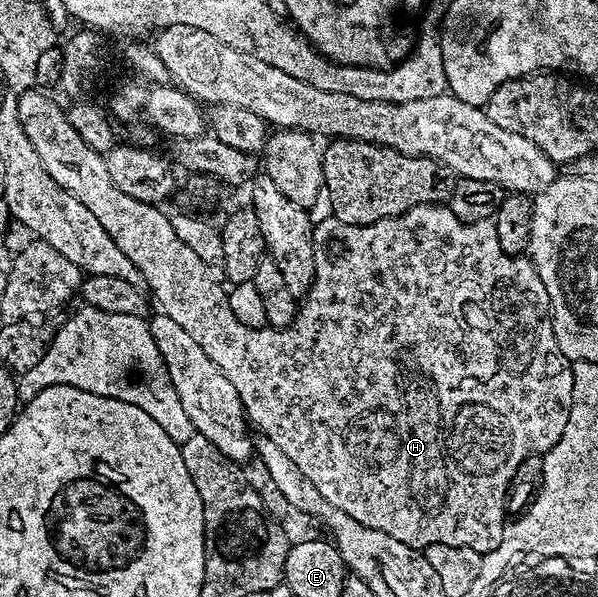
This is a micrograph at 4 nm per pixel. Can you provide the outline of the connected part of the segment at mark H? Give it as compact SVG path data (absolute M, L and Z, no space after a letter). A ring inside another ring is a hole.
M30 90L18 93L19 105L17 106L17 114L19 115L21 126L25 130L25 138L29 138L29 142L33 142L33 150L37 150L37 158L41 158L41 166L45 166L45 170L49 170L49 178L53 178L53 182L57 182L57 186L69 190L69 194L73 194L73 198L77 198L77 202L89 206L90 212L97 217L97 222L101 222L101 226L105 226L105 234L109 234L109 238L113 238L113 242L117 242L117 247L125 254L125 258L129 258L129 262L133 262L133 266L137 266L137 270L141 270L143 284L149 289L154 303L155 300L159 303L158 311L164 316L173 318L173 322L177 322L177 326L181 326L181 330L186 330L192 336L193 342L197 342L197 346L201 346L201 350L205 350L205 354L209 354L209 358L213 358L213 362L217 362L221 374L225 374L225 378L229 378L229 382L233 382L233 390L237 390L237 394L241 398L243 411L248 421L256 429L259 427L258 431L262 435L268 436L273 442L277 442L277 446L281 446L281 450L285 450L285 454L289 458L293 458L293 462L297 462L297 470L301 470L301 474L305 474L305 478L309 478L309 482L313 482L313 486L317 486L321 498L325 498L325 502L337 506L337 510L343 510L345 514L349 514L349 518L355 518L357 522L361 522L361 526L369 526L373 530L381 530L385 534L389 534L389 538L397 538L397 542L405 542L405 546L410 548L422 550L434 544L444 544L445 546L469 546L469 550L477 550L480 554L496 550L501 543L502 532L505 529L503 516L505 517L504 504L506 502L507 488L510 486L516 470L530 456L543 456L546 454L559 441L561 434L565 434L565 426L569 422L569 410L573 402L573 364L572 361L567 359L565 354L561 354L561 346L557 346L557 338L551 325L551 303L549 302L549 294L545 294L545 282L541 282L541 274L537 274L534 264L531 263L526 255L510 256L505 254L505 250L501 250L501 242L497 242L497 230L495 229L494 219L473 222L472 224L462 224L452 214L450 207L441 204L426 204L425 206L414 207L413 210L409 210L400 216L385 218L381 222L373 222L372 224L346 224L334 218L326 218L327 220L321 221L320 224L318 221L314 225L311 234L315 277L311 283L311 288L307 291L307 295L302 297L291 325L287 328L272 328L270 326L266 328L250 328L249 326L241 326L241 322L237 322L237 318L233 318L233 310L229 310L228 289L226 287L222 288L224 285L220 281L215 280L213 274L209 274L209 270L205 270L201 258L197 258L197 254L193 254L193 249L185 246L185 242L181 242L181 238L177 238L177 233L173 231L173 226L171 225L171 216L168 213L163 213L164 209L162 207L146 204L145 202L137 202L137 198L129 198L129 194L124 194L122 190L117 190L117 186L113 186L113 178L109 178L109 166L107 165L106 155L93 150L93 146L89 146L89 142L85 142L85 138L81 138L81 134L77 134L77 130L73 130L73 122L69 122L64 105L59 105L57 101L50 100L47 96L50 95L43 90Z

